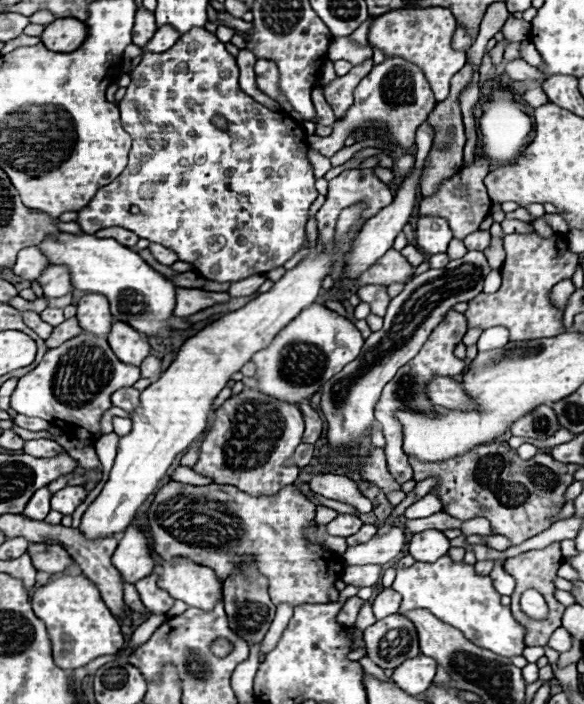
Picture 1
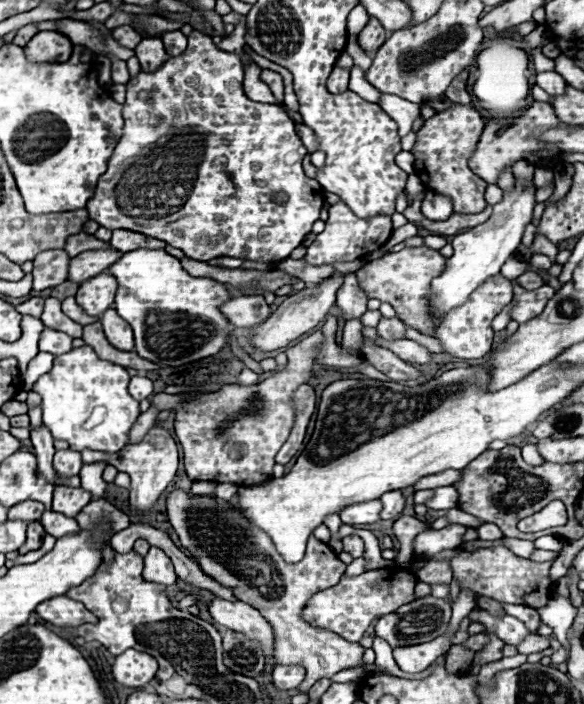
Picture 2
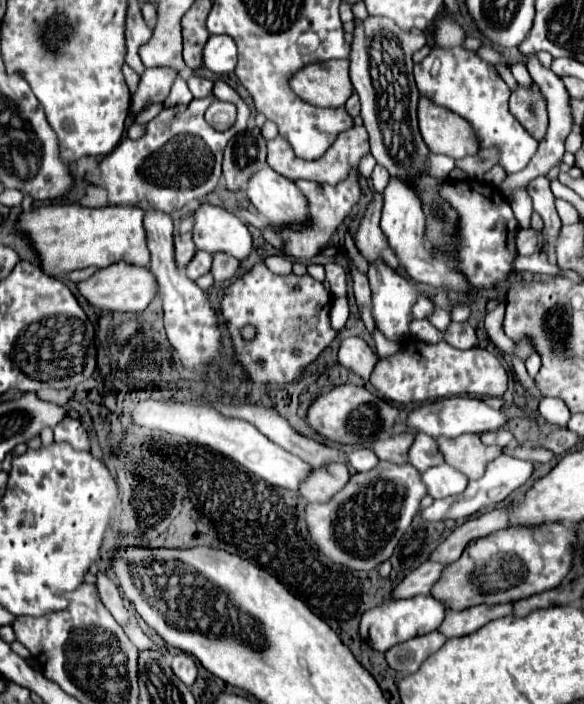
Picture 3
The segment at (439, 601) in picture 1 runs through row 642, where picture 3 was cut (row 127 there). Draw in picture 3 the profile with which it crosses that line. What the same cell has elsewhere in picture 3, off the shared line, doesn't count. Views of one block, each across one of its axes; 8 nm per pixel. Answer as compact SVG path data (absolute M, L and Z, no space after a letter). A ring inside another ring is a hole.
M442 6L442 12L438 12L438 20L434 22L434 46L430 54L414 66L414 78L420 96L426 96L430 102L466 118L478 134L482 148L494 144L500 148L500 166L506 170L506 174L518 172L530 162L538 148L538 142L510 114L510 90L496 72L494 64L484 62L474 50L466 50L462 46L464 40L464 28L452 16L448 16L446 8Z

